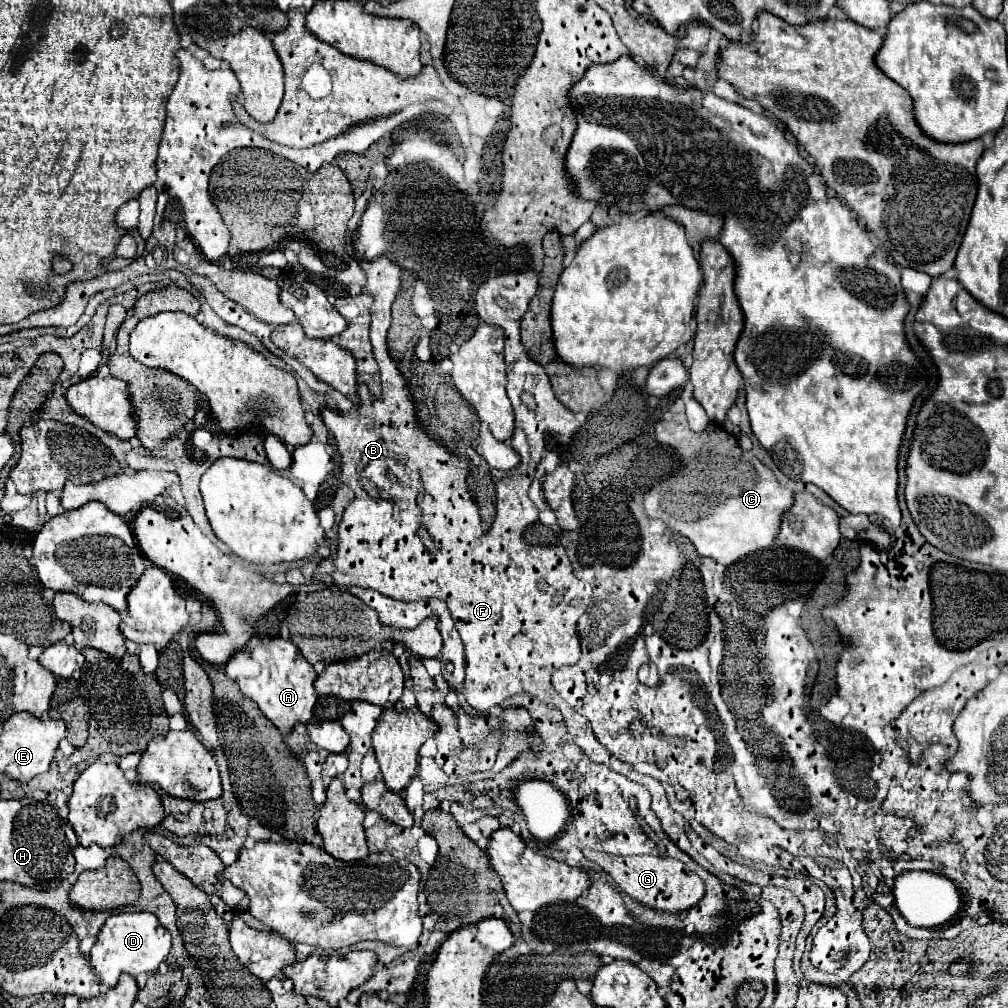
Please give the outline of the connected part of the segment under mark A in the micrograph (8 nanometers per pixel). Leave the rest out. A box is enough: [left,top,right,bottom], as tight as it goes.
[236,637,316,733]

